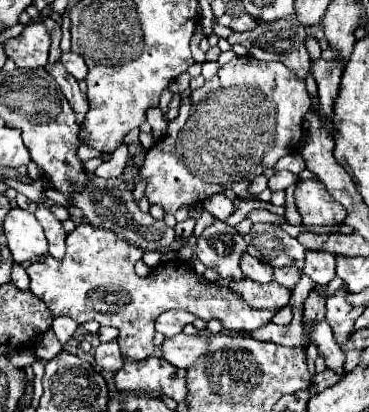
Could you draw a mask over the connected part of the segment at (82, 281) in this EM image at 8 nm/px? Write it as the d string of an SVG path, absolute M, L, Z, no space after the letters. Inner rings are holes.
M80 223L68 237L66 237L66 255L62 259L46 257L44 263L32 263L26 273L30 275L30 291L40 297L48 309L52 311L54 317L68 315L78 323L84 321L98 321L100 325L110 325L120 329L122 333L118 335L118 343L122 347L122 353L126 359L146 359L154 353L154 321L160 313L170 311L170 309L184 309L190 311L192 315L210 321L210 319L220 319L224 323L224 329L230 331L254 331L266 323L270 323L272 315L276 311L262 311L262 309L252 309L240 295L232 293L228 287L216 287L216 285L200 285L196 271L186 265L184 259L174 259L161 263L155 276L140 277L134 271L134 263L140 259L140 247L130 245L124 239L118 239L112 231L92 227L90 223Z

